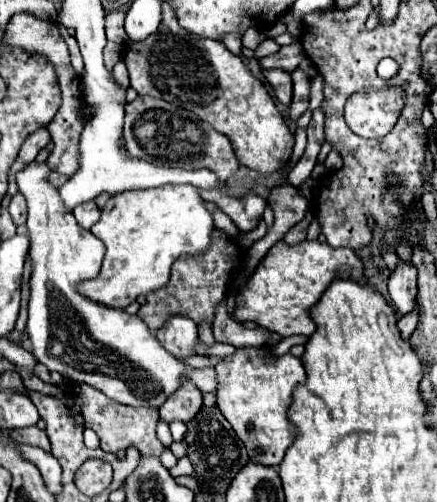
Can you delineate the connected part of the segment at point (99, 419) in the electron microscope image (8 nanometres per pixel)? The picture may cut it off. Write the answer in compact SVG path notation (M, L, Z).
M73 384L73 394L77 398L81 398L81 414L85 418L85 428L91 428L99 440L101 440L101 450L105 452L117 452L117 450L125 450L129 446L135 446L141 456L155 456L159 458L161 452L165 450L165 446L157 440L155 436L155 426L159 422L159 414L157 408L151 406L127 406L127 404L119 404L119 402L111 402L111 398L107 398L101 390L89 386L89 384Z

